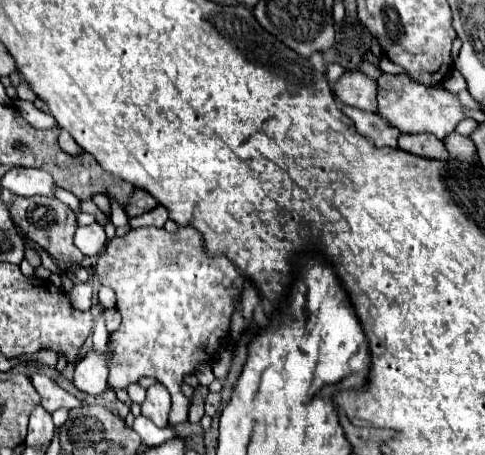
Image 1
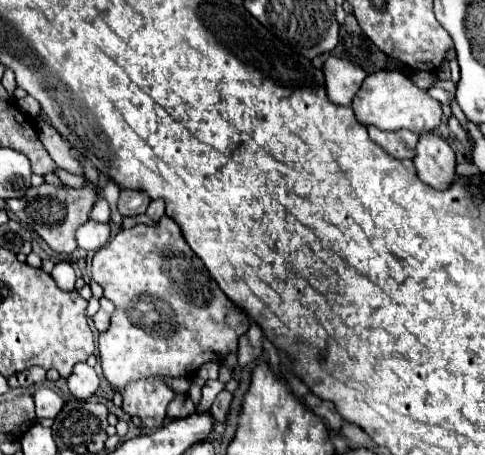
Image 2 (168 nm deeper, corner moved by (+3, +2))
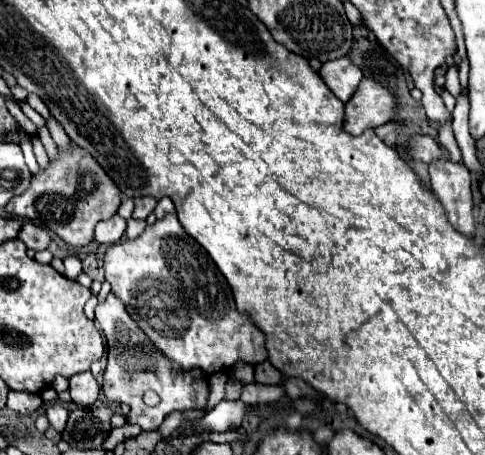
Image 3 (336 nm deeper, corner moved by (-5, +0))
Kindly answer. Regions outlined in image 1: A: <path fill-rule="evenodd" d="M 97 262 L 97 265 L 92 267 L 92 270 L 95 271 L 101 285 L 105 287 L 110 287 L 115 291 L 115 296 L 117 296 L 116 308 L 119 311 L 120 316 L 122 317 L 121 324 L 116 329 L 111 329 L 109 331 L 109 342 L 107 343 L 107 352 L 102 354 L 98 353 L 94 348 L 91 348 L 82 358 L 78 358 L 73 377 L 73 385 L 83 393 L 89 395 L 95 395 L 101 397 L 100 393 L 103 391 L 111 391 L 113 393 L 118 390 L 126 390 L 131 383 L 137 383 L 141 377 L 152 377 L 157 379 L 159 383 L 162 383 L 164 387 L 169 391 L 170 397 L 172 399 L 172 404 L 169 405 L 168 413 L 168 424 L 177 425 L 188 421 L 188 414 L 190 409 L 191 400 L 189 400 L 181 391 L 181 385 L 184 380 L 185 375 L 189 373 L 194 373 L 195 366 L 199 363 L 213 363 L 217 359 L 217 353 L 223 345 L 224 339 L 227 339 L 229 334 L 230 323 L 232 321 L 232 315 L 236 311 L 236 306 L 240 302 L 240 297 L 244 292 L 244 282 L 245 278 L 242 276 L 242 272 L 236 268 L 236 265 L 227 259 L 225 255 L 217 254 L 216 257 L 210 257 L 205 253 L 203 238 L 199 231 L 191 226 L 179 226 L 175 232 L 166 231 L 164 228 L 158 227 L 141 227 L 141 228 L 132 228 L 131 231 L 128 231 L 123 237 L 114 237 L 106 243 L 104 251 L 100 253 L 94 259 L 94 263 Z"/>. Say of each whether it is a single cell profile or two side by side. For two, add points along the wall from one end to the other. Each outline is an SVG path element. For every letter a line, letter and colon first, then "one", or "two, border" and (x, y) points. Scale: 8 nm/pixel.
A: two, border (107, 351), (107, 387), (109, 390)

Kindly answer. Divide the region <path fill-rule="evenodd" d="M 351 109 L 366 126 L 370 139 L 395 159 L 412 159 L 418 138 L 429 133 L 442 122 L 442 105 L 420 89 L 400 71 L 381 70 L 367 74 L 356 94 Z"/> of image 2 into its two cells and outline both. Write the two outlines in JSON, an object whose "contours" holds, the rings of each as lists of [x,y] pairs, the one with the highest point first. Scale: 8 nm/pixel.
{"contours":[[[[381,70],[367,74],[364,83],[356,94],[351,109],[364,126],[370,124],[383,131],[408,130],[417,133],[429,133],[442,122],[442,105],[428,95],[426,89],[420,89],[411,79],[400,71]]],[[[367,124],[370,139],[395,159],[412,159],[419,136],[408,130],[383,131]]]]}

